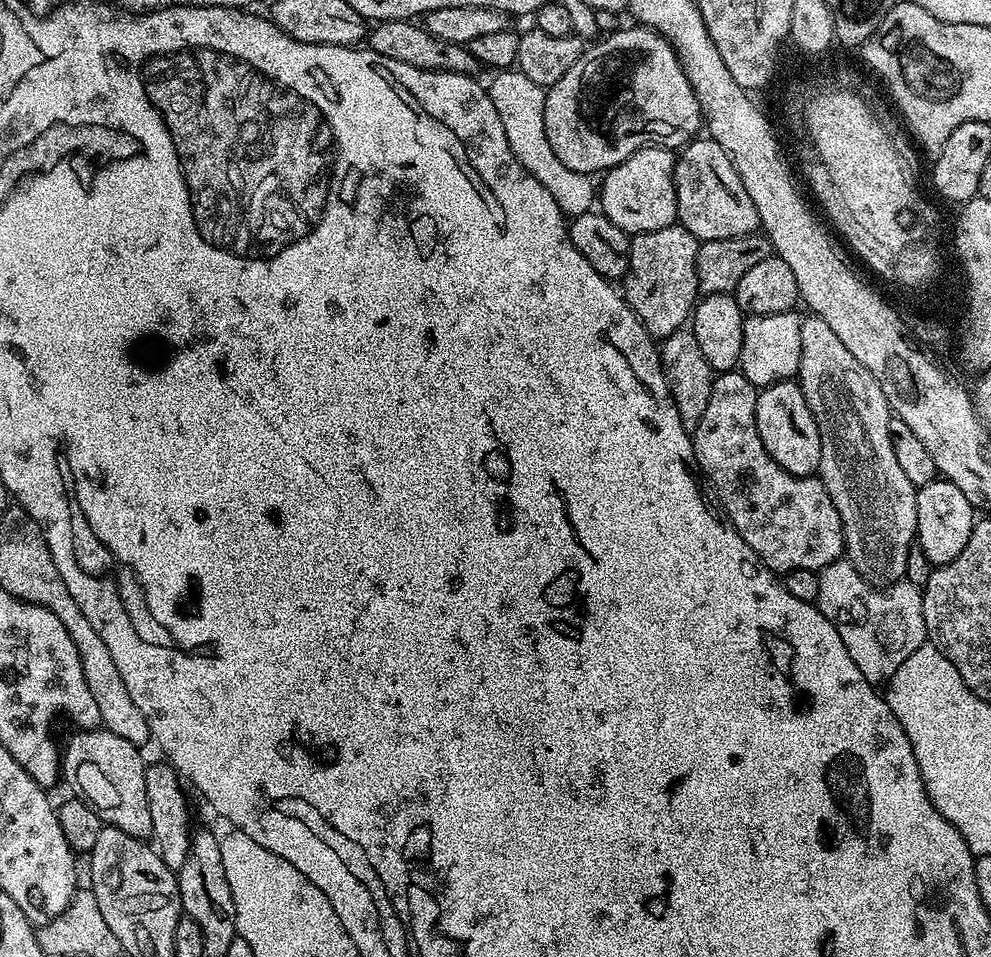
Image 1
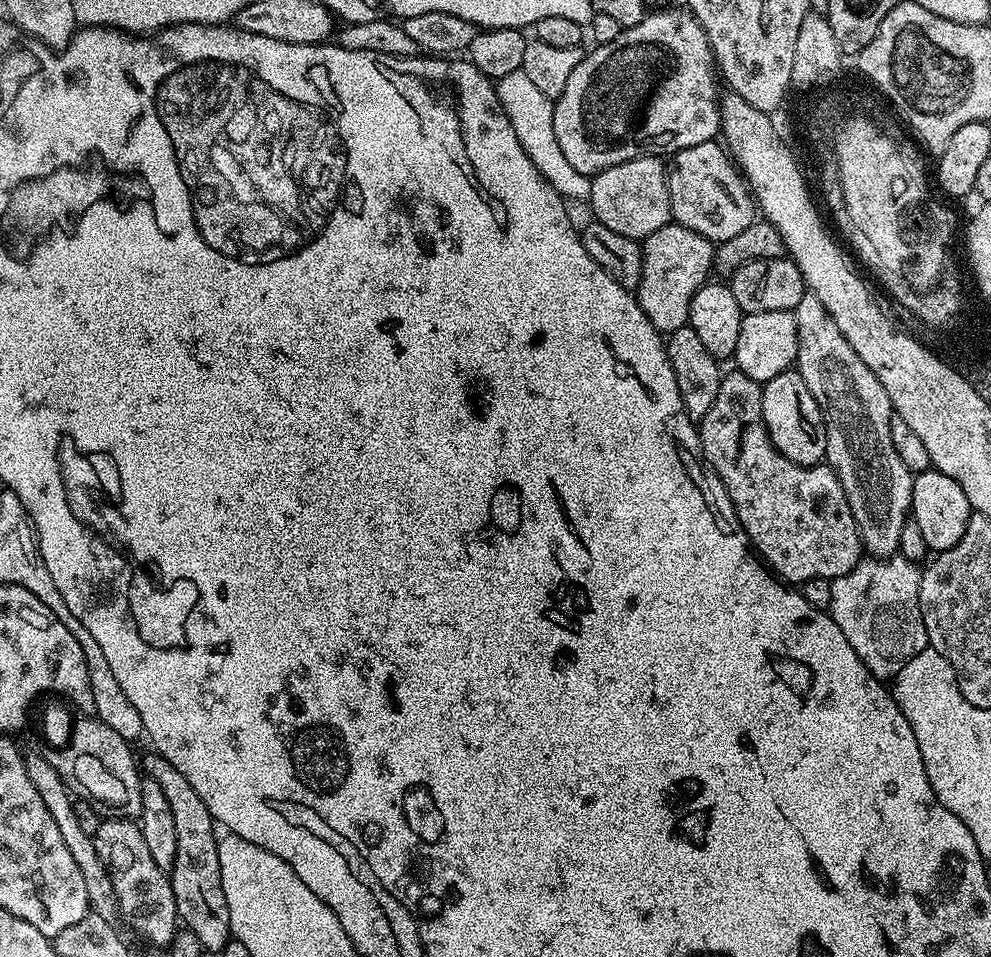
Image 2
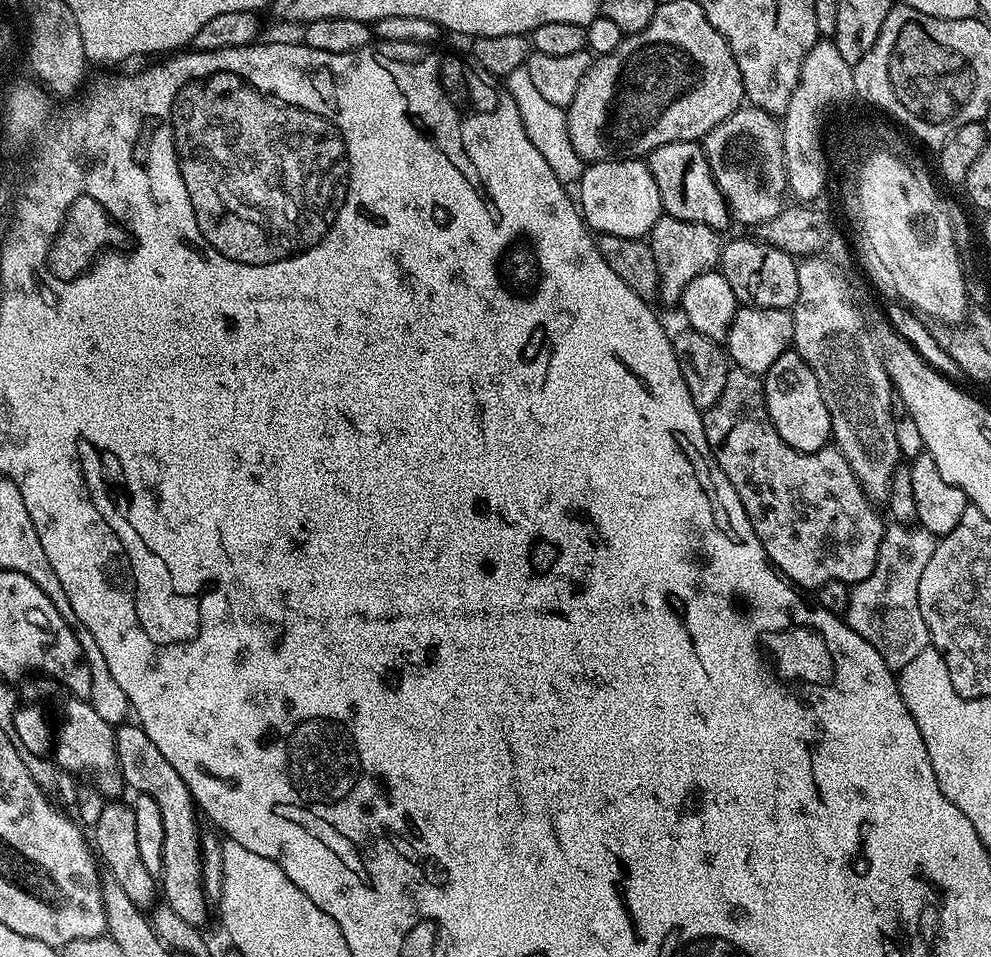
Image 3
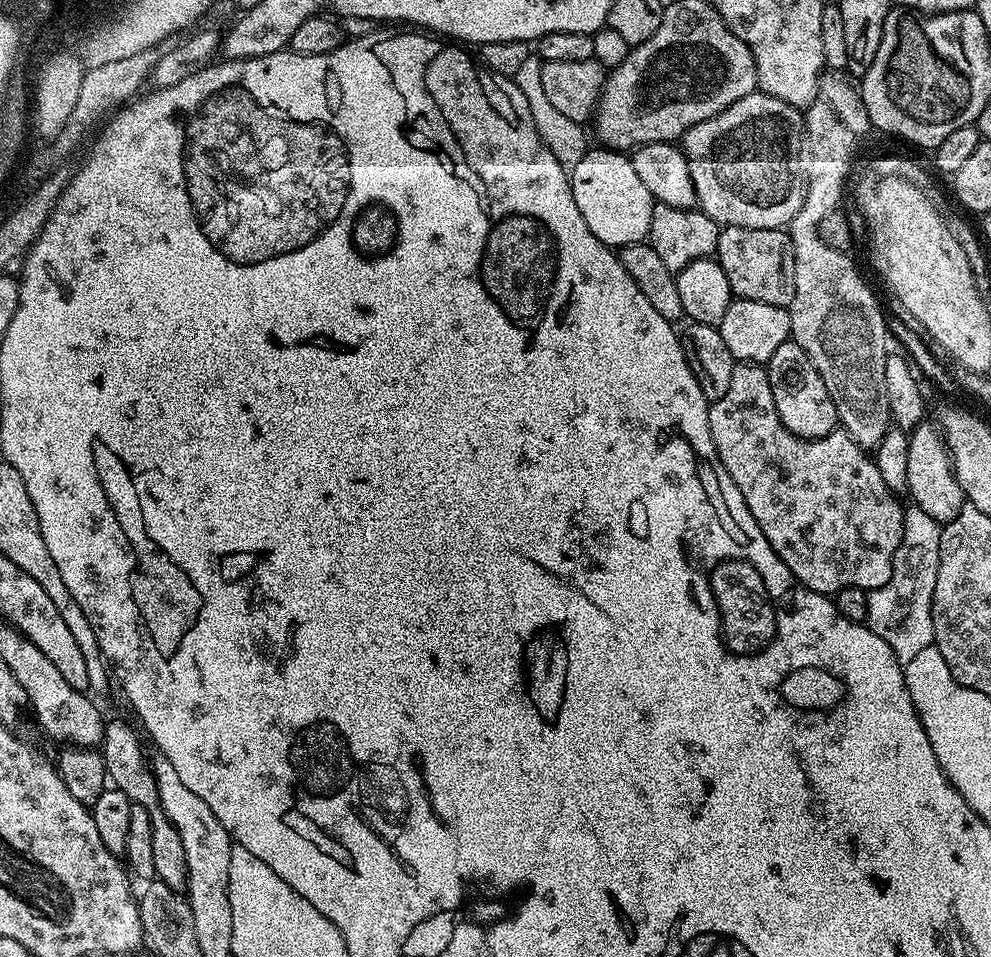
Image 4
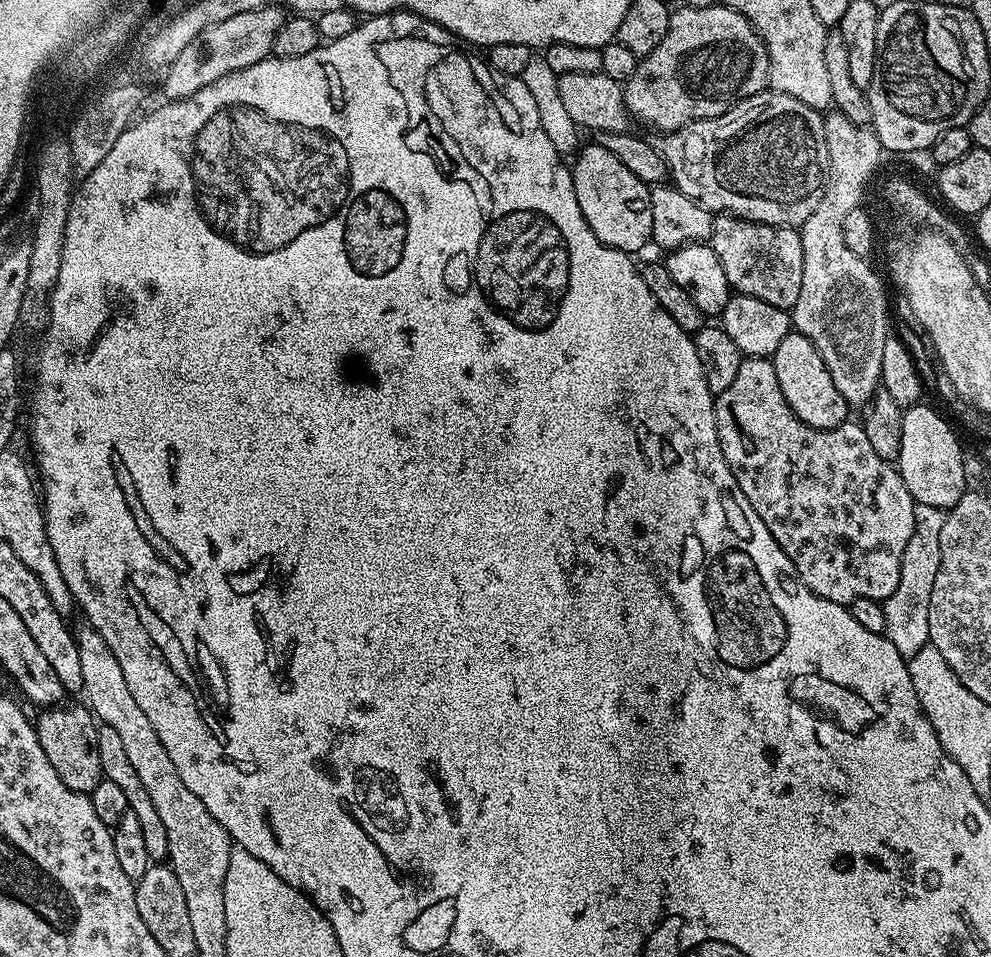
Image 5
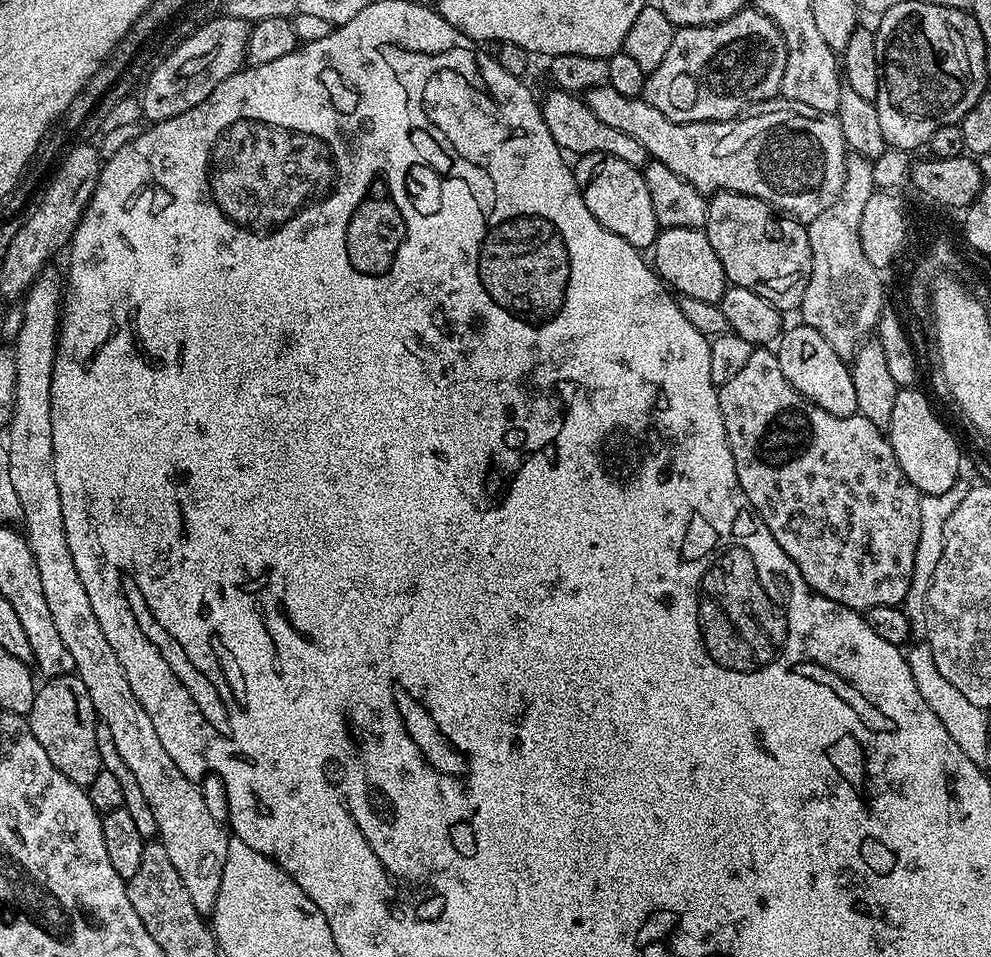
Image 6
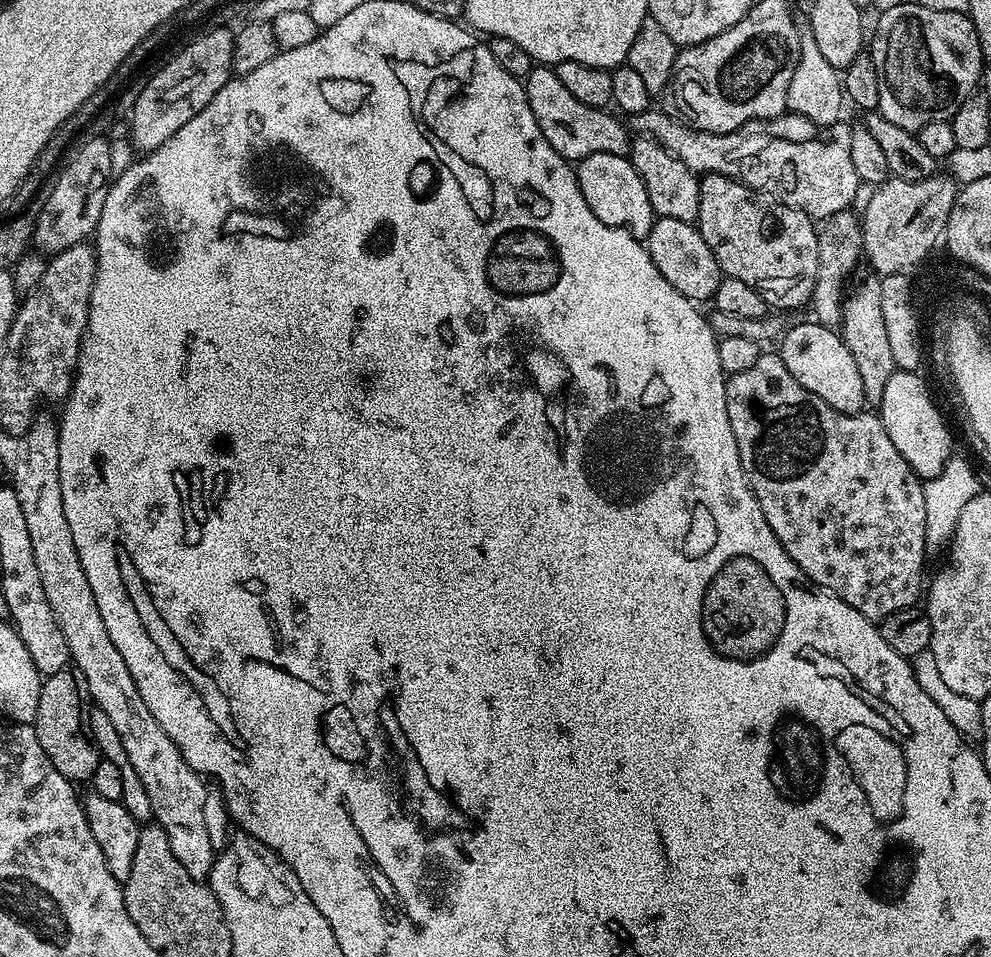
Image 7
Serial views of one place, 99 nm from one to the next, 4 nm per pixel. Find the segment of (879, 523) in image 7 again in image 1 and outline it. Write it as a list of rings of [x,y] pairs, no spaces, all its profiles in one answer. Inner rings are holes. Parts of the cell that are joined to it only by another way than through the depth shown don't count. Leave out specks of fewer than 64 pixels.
[[[739,370],[719,373],[713,379],[710,403],[702,413],[702,422],[698,422],[695,432],[691,433],[696,467],[702,473],[703,479],[712,483],[712,488],[720,499],[719,507],[722,512],[724,507],[723,515],[732,525],[732,529],[744,539],[750,550],[758,554],[758,558],[762,558],[770,571],[783,574],[790,570],[819,570],[830,566],[845,555],[844,531],[838,506],[834,506],[823,480],[815,475],[790,474],[782,470],[782,466],[778,466],[774,458],[770,458],[766,446],[762,446],[762,438],[756,425],[757,395],[756,385],[751,384]]]

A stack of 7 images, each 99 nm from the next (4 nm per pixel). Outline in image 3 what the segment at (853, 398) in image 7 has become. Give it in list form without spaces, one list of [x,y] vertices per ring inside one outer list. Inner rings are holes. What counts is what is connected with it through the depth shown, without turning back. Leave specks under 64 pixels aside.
[[[794,350],[786,351],[768,372],[763,373],[764,397],[768,407],[768,421],[778,430],[782,442],[799,452],[817,452],[832,440],[832,423],[822,398],[814,370]]]

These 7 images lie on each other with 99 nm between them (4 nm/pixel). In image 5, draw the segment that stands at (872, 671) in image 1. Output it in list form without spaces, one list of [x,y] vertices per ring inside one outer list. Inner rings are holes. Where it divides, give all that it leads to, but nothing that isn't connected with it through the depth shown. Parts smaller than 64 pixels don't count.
[[[917,504],[914,510],[914,534],[910,534],[910,542],[906,542],[906,550],[902,554],[902,574],[898,578],[898,590],[883,601],[886,614],[886,626],[883,635],[887,636],[894,646],[898,646],[898,654],[910,657],[918,654],[922,646],[930,643],[930,590],[934,590],[934,578],[940,565],[940,547],[942,546],[942,526],[945,509]]]

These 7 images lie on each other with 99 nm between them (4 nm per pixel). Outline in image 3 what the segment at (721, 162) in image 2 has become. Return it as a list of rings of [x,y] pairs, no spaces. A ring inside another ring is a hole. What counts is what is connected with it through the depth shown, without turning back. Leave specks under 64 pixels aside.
[[[679,140],[666,146],[658,146],[653,152],[648,153],[646,163],[650,174],[654,174],[654,182],[658,182],[661,209],[674,218],[682,218],[686,222],[702,222],[706,226],[717,230],[724,230],[730,224],[728,203],[724,200],[722,190],[718,190],[714,174],[708,165],[708,159],[703,147],[690,140]]]

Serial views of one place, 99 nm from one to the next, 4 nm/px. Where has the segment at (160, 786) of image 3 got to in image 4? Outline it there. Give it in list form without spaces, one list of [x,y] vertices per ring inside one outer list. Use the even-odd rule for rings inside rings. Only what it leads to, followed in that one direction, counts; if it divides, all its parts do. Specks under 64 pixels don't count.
[[[109,719],[104,726],[104,739],[98,745],[98,751],[104,758],[104,769],[108,772],[111,787],[125,792],[133,804],[140,804],[150,814],[150,830],[153,835],[154,870],[156,879],[164,880],[176,892],[184,892],[188,886],[186,874],[186,850],[182,850],[182,838],[178,838],[178,830],[174,830],[174,822],[166,818],[166,810],[162,810],[162,802],[158,798],[158,790],[154,782],[154,774],[150,767],[149,757],[144,757],[144,748],[140,745],[139,736],[124,720]]]

